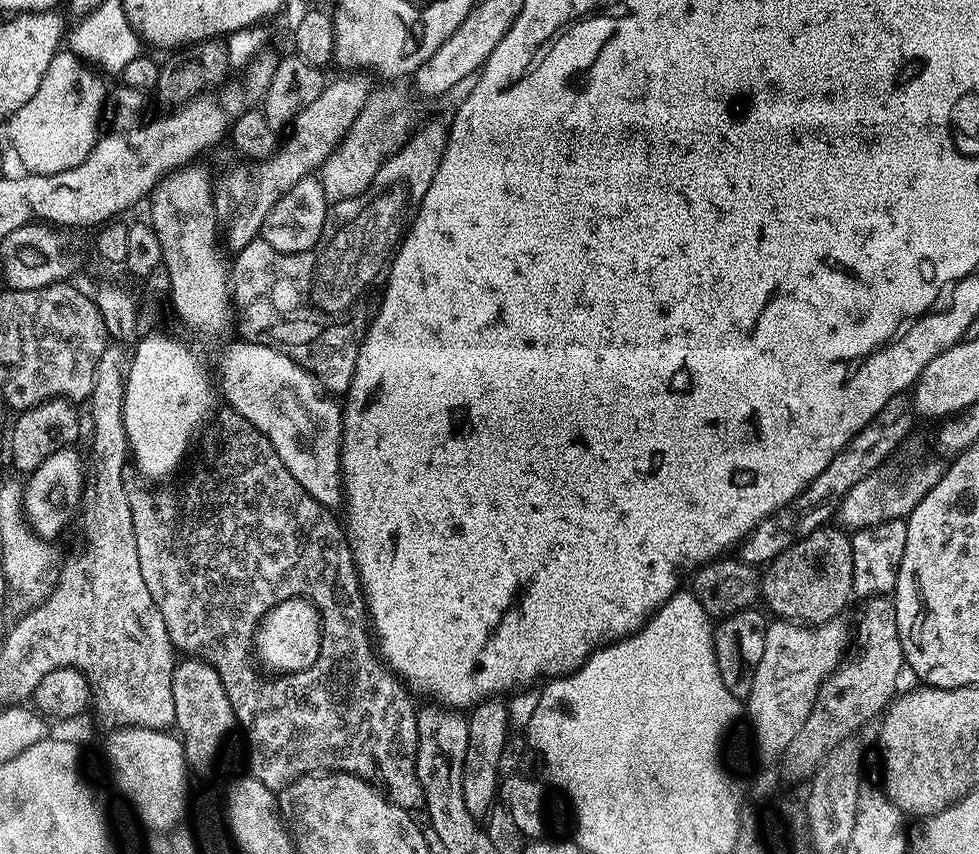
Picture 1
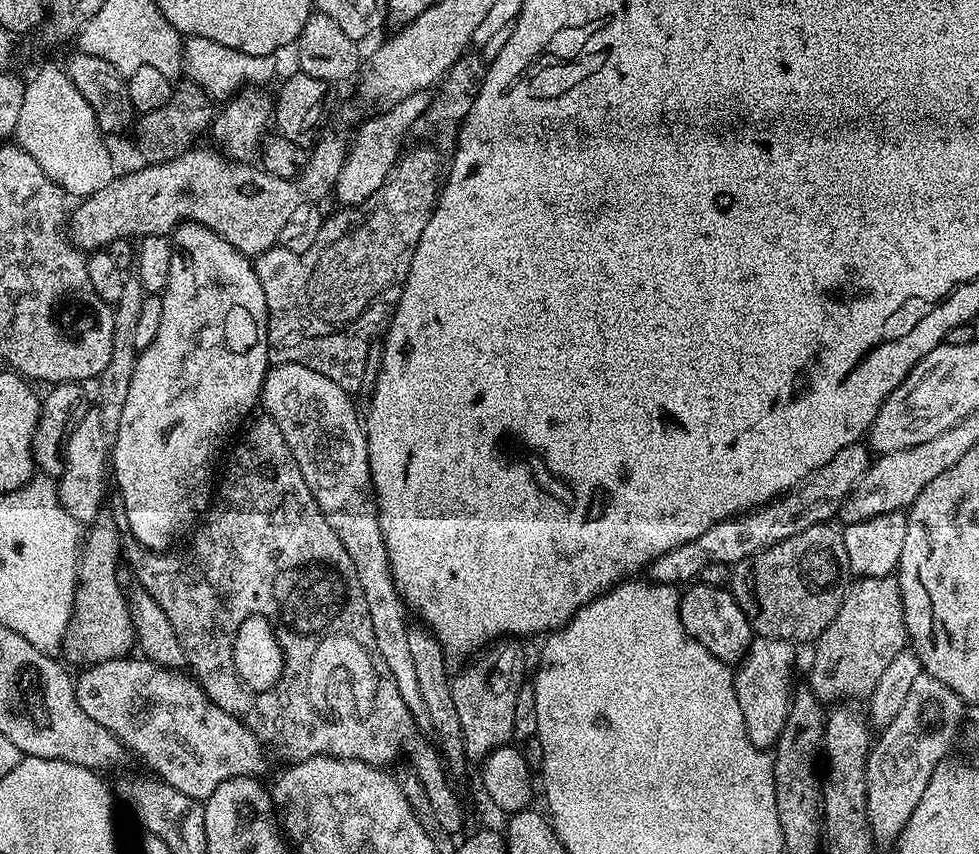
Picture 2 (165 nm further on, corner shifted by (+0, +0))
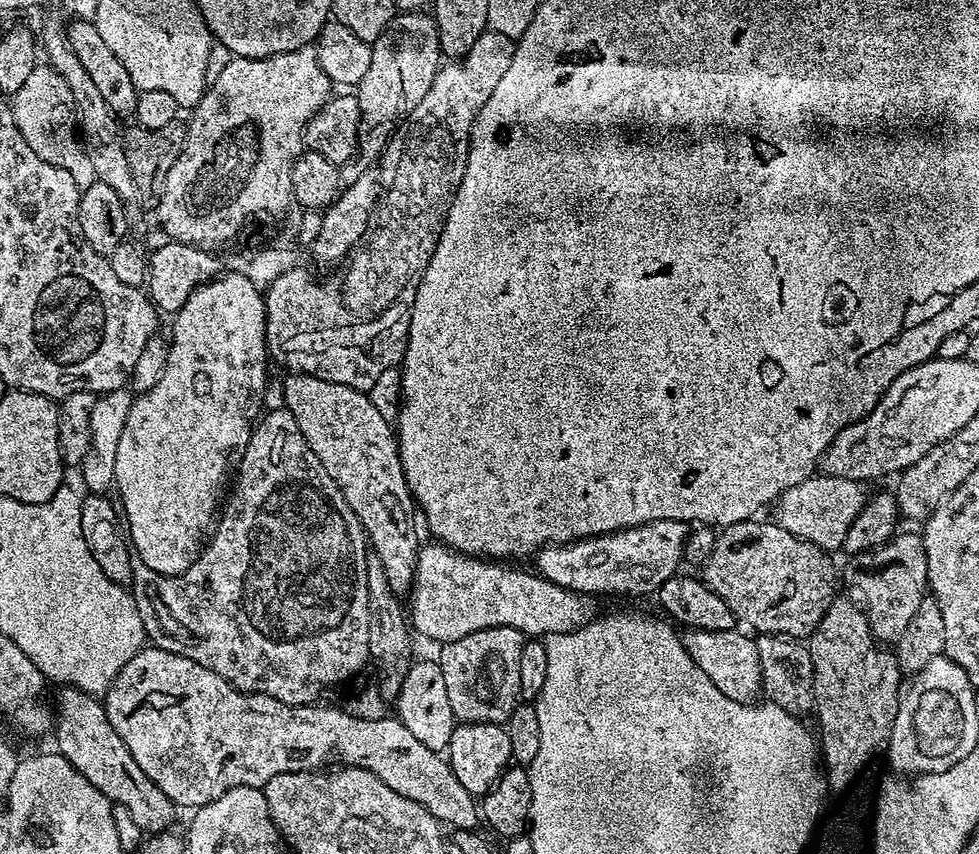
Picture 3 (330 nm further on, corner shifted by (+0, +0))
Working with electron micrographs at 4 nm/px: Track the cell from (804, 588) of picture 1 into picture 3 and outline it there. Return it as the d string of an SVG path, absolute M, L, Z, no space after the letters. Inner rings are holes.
M759 518L743 520L737 524L729 524L721 532L724 533L713 542L712 553L709 554L708 561L704 564L704 573L702 573L702 579L705 584L710 586L710 590L714 590L718 594L718 598L722 598L722 602L726 602L726 606L730 606L730 610L735 614L737 621L741 625L745 624L745 626L743 625L745 629L753 628L753 630L748 629L753 633L770 636L787 636L789 638L807 638L811 636L812 631L818 626L822 614L826 614L826 610L832 605L833 600L838 595L838 589L836 589L836 568L832 565L833 557L825 552L823 548L814 546L810 542L806 542L802 538L790 534L782 525L775 522L767 524L766 521L759 520Z

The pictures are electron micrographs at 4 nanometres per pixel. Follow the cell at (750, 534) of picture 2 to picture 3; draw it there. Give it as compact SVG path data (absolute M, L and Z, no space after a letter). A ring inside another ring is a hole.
M659 520L643 524L637 528L623 528L620 532L610 532L606 536L589 536L586 540L574 540L570 544L549 544L546 548L541 548L534 557L535 571L541 576L545 576L550 582L568 589L570 592L582 592L585 596L599 598L599 596L648 596L659 593L662 582L666 582L681 571L680 563L684 560L684 543L688 540L689 525L682 520Z

